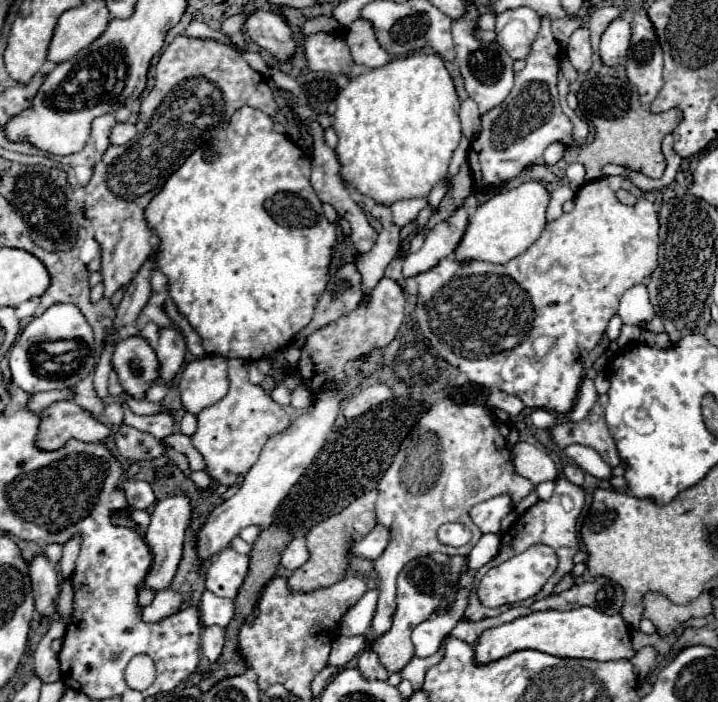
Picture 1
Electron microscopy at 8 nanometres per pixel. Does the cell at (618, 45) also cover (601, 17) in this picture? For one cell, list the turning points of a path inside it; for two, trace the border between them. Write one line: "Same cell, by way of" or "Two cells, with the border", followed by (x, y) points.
Two cells, with the border (597, 55), (599, 53), (599, 43), (602, 34), (604, 34), (606, 28), (608, 28), (608, 26), (614, 20), (619, 19), (619, 17), (628, 16)

